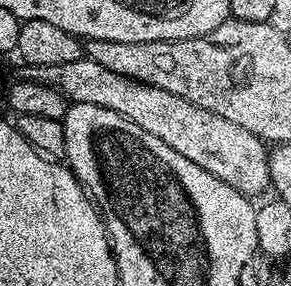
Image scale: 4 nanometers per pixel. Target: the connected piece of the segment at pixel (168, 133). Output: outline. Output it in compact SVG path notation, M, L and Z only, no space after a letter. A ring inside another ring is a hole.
M83 58L76 62L64 62L64 66L40 66L33 69L33 79L53 88L60 89L67 101L76 104L104 106L104 110L116 110L128 122L136 122L140 130L156 134L160 142L168 142L172 150L184 154L188 162L196 162L200 170L208 170L220 182L228 182L232 190L257 198L265 188L271 187L270 154L267 145L256 134L248 134L244 126L204 110L204 106L192 106L180 94L168 94L151 84L141 84L132 78L124 78L100 62Z

